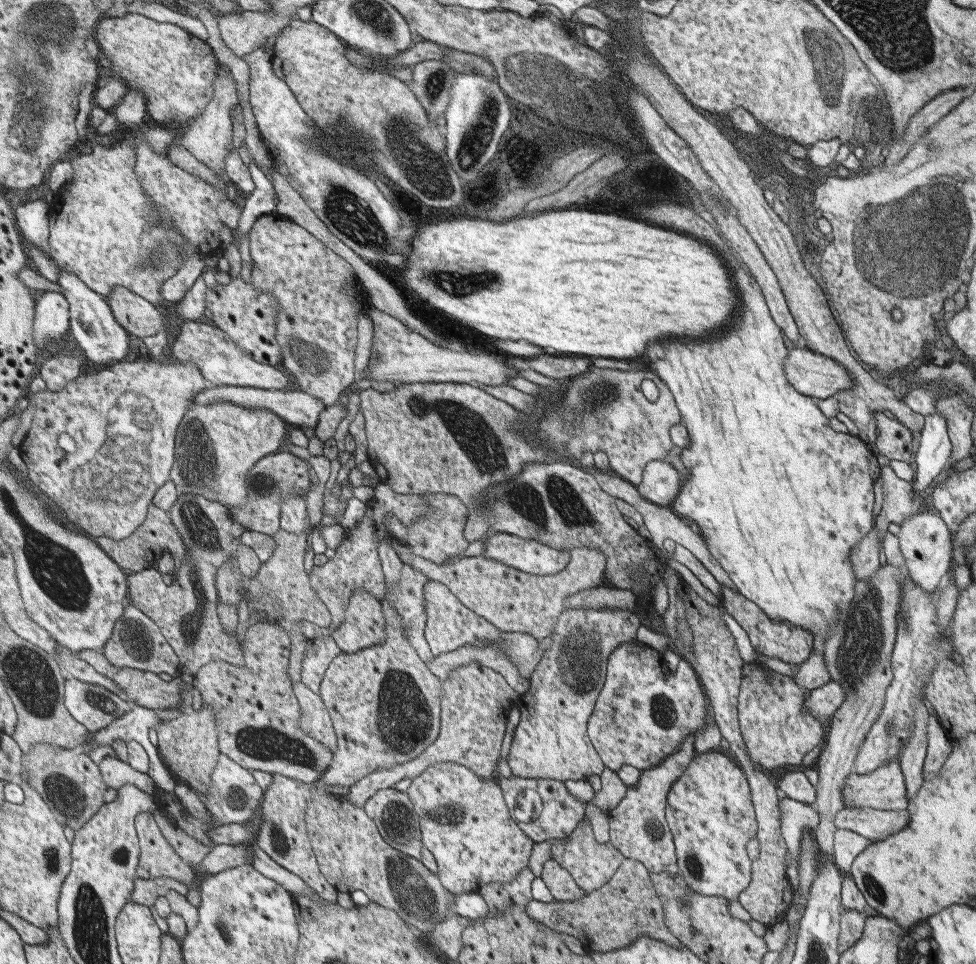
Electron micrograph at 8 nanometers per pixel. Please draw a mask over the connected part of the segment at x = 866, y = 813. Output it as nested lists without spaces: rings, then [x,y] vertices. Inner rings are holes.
[[[846,807],[836,814],[837,828],[855,831],[873,842],[883,841],[890,834],[902,830],[909,824],[908,810],[878,810]]]

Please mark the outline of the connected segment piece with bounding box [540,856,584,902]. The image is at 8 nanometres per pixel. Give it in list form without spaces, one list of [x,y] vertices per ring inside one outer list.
[[[554,856],[545,860],[540,877],[557,901],[576,900],[584,896],[584,890]]]

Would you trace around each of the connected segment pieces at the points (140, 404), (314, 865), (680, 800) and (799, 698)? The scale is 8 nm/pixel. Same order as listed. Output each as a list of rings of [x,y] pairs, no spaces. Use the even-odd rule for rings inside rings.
[[[170,358],[168,362],[159,362],[153,359],[150,362],[140,360],[128,362],[124,360],[112,364],[109,369],[104,369],[97,374],[80,375],[80,378],[71,382],[63,391],[31,391],[28,398],[32,395],[36,396],[37,410],[32,428],[20,446],[20,452],[23,460],[28,464],[32,483],[39,486],[42,493],[45,493],[48,499],[57,507],[57,511],[61,511],[70,522],[77,525],[79,529],[86,530],[86,533],[91,536],[110,537],[115,541],[132,536],[148,520],[148,516],[154,514],[152,506],[155,504],[154,500],[157,498],[158,491],[166,486],[166,483],[170,482],[172,478],[170,472],[172,472],[172,468],[176,464],[176,442],[178,442],[178,428],[180,428],[182,420],[186,418],[190,406],[195,403],[196,395],[214,386],[216,385],[203,375],[201,367],[195,362],[180,362],[176,358]]]
[[[275,774],[274,784],[266,791],[261,812],[261,832],[255,844],[260,845],[264,852],[270,854],[282,866],[306,880],[326,901],[338,903],[342,892],[328,880],[309,831],[307,816],[309,802],[313,798],[313,788],[310,784]]]
[[[719,749],[696,753],[685,773],[669,790],[668,808],[665,811],[665,819],[676,843],[679,877],[698,894],[737,900],[753,880],[753,861],[748,856],[747,844],[757,838],[760,828],[752,787],[745,772]]]
[[[756,662],[746,663],[744,683],[738,697],[738,718],[746,748],[754,762],[764,768],[780,768],[801,764],[804,756],[822,742],[822,726],[806,712],[800,683],[794,684],[789,675],[766,671]]]

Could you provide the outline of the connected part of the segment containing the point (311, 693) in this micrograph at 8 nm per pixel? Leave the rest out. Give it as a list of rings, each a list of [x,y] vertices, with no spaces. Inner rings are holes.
[[[295,682],[298,698],[305,710],[304,729],[333,751],[339,750],[339,736],[335,722],[325,698],[304,682]]]

